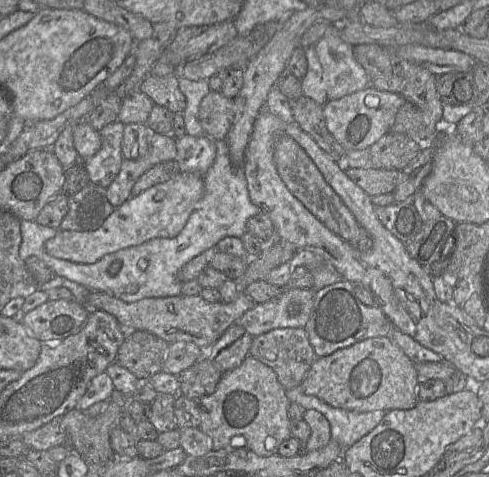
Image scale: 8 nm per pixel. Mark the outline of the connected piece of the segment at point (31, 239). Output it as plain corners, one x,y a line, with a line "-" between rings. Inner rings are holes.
226,140
215,141
215,144
216,157
214,163
203,175
204,194
177,236
154,238
139,245
107,254
95,263
83,264
55,258
45,252
45,242
54,237
58,229
40,225
36,221
20,220
22,236
19,248
20,258
24,262
29,257
35,256
50,267
57,276
74,281
90,291
108,293
127,303
144,298
170,297
181,294
181,286
184,282
178,279
180,269
197,255
209,248
216,247
222,238
226,236
240,238
247,232
246,223
248,219
261,213
260,208
250,200
242,167
235,166
231,161
-
139,259
148,261
145,270
141,270
138,266
-
115,261
120,261
122,267
117,275
111,276
108,269
-
129,284
138,285
135,293
125,292
125,288

